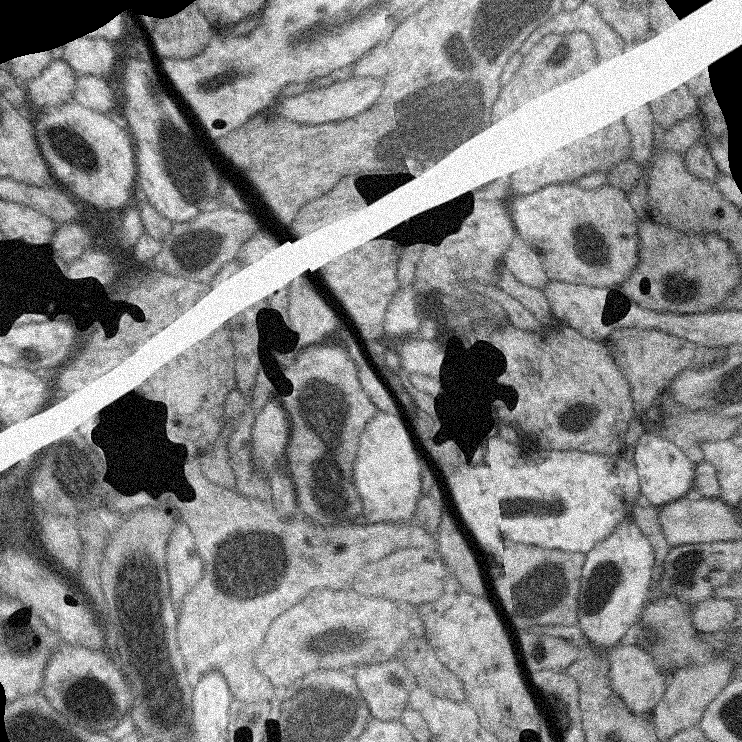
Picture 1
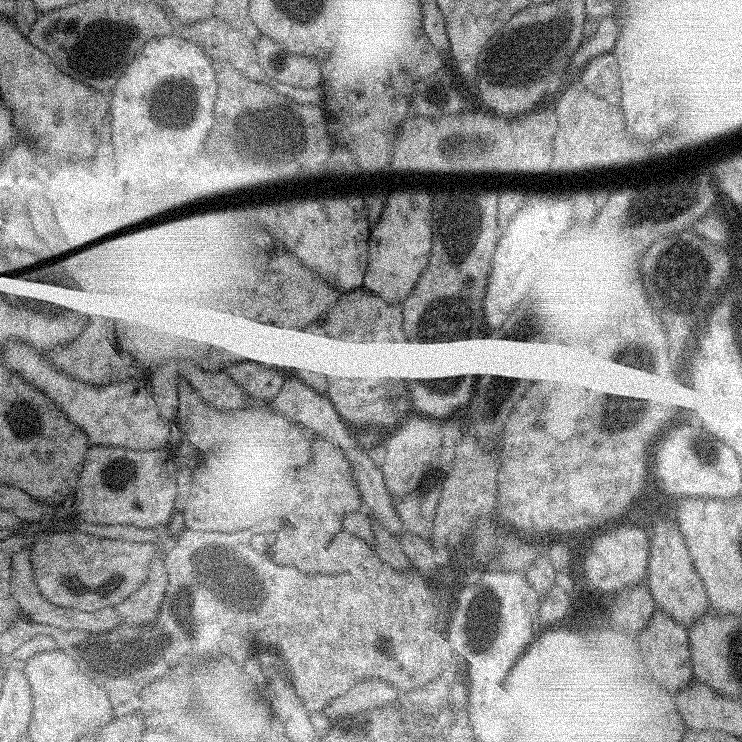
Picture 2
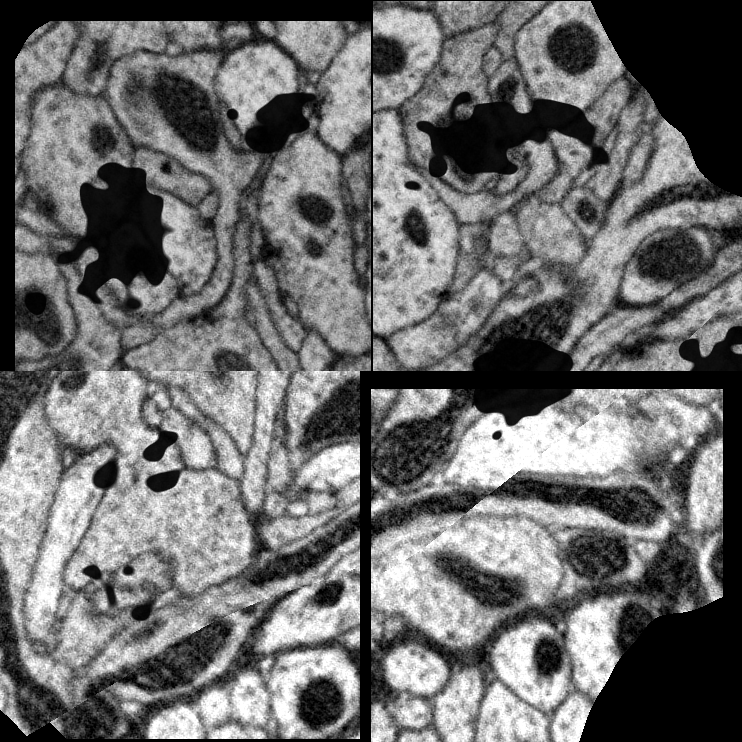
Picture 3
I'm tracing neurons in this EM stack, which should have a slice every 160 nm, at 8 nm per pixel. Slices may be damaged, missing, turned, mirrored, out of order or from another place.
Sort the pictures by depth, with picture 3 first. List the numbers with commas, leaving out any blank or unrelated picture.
3, 2, 1

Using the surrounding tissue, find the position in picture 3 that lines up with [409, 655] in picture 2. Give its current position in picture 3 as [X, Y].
[190, 583]

